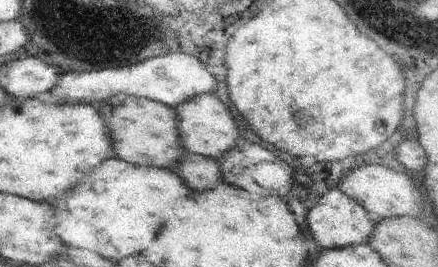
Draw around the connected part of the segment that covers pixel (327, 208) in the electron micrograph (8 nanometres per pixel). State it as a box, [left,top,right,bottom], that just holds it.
[306,187,377,250]

